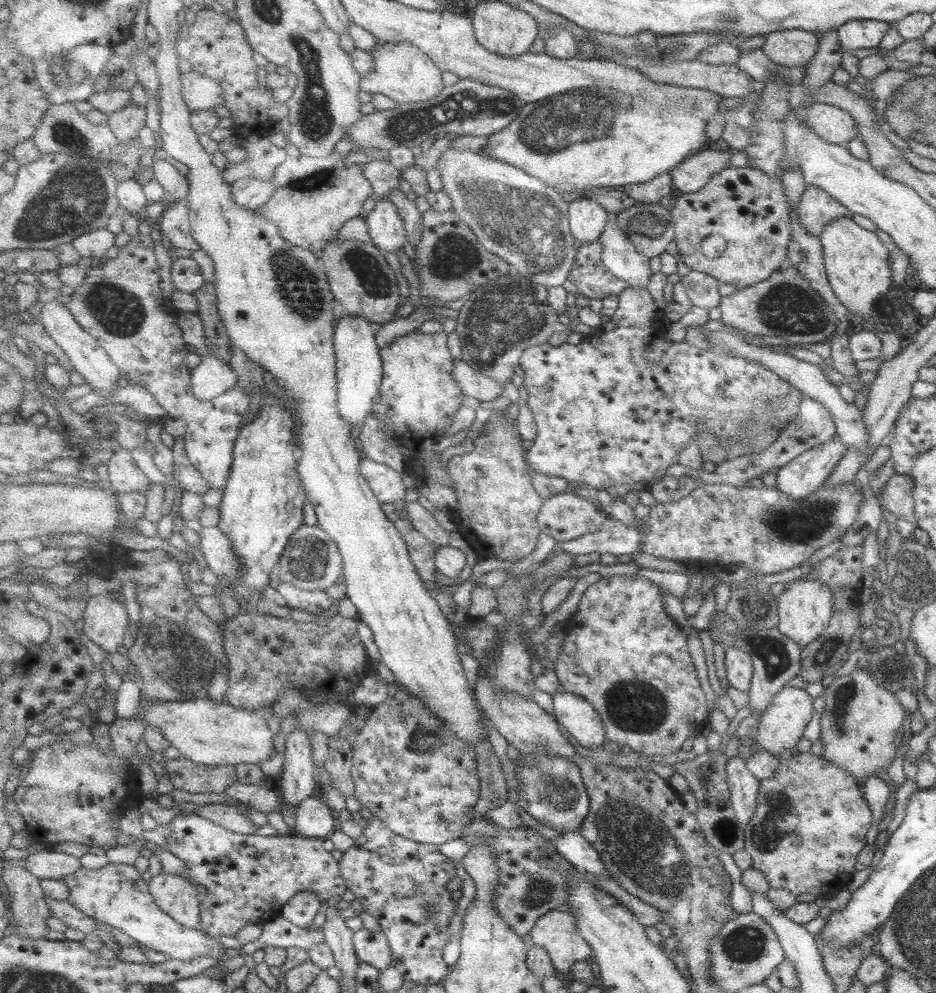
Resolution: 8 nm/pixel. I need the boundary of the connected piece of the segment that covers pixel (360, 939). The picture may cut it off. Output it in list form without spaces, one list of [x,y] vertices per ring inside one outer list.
[[[359,929],[354,936],[354,948],[359,960],[379,968],[381,972],[396,962],[388,937],[382,930]]]

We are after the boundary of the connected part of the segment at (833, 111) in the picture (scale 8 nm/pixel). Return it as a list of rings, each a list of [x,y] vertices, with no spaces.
[[[814,102],[813,105],[809,105],[805,125],[809,126],[821,140],[831,144],[845,146],[850,140],[859,138],[853,118],[831,104]]]

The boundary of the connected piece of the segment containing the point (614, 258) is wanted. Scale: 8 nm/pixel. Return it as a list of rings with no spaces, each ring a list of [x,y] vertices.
[[[617,213],[611,219],[598,241],[603,247],[603,262],[615,276],[626,280],[631,287],[641,288],[649,284],[653,272],[649,258],[637,252],[631,237],[619,226]]]

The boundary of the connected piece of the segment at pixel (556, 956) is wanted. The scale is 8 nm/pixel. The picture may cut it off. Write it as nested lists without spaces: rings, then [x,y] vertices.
[[[549,911],[537,921],[530,936],[533,944],[545,948],[563,977],[569,977],[577,962],[591,961],[595,954],[593,946],[579,934],[577,917],[570,911]]]

